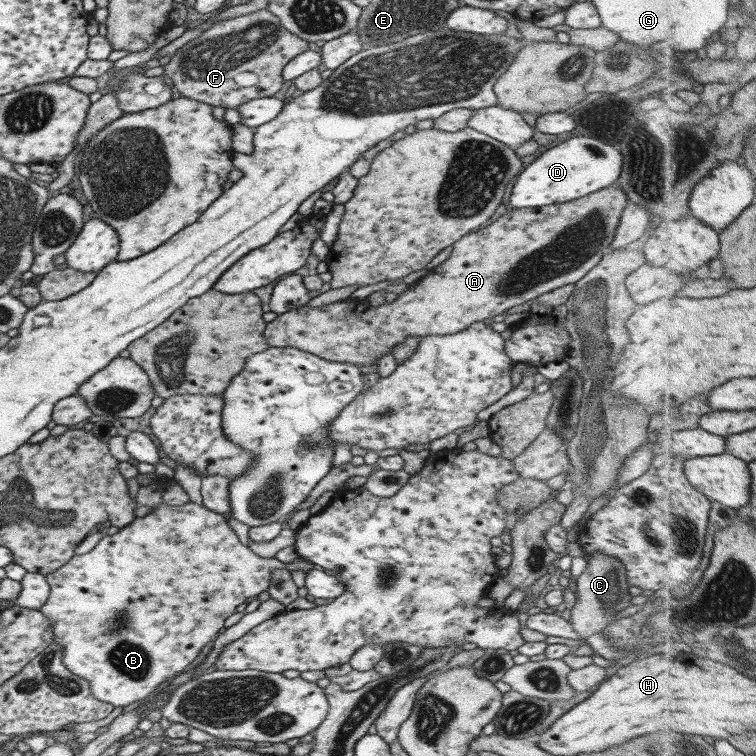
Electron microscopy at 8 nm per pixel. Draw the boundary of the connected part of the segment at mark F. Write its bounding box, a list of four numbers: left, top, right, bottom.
[162,8,307,109]

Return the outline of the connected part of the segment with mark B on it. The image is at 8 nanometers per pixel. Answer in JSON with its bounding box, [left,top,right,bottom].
[38,501,285,707]

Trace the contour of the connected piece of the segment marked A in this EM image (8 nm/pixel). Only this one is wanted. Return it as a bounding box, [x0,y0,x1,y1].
[262,185,626,368]

